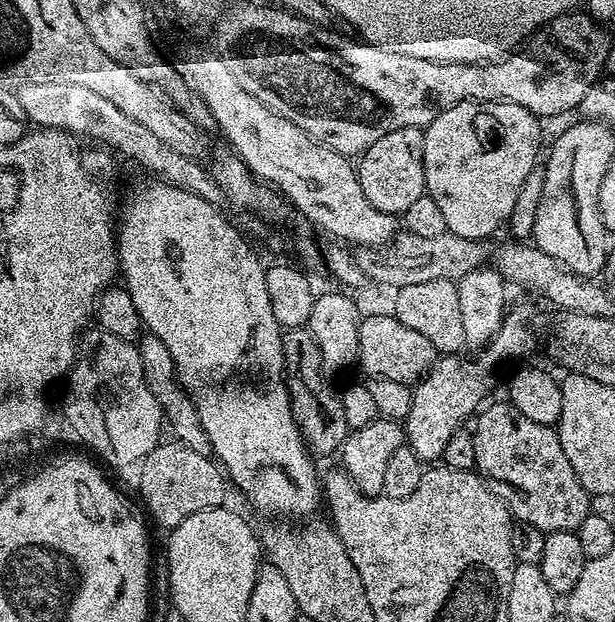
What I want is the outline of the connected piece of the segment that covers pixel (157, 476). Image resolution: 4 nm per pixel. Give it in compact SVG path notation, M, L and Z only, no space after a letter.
M179 442L158 443L140 461L138 472L138 492L150 511L150 516L166 530L175 528L188 514L200 510L220 508L227 503L228 480L223 469L211 458L196 454L191 447Z

